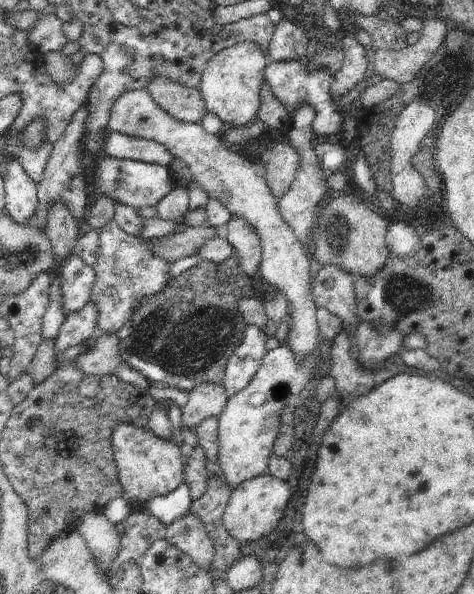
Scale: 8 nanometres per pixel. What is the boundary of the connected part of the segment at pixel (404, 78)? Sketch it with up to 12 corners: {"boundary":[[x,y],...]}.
{"boundary":[[421,19],[415,45],[373,53],[375,74],[405,85],[443,44],[451,25]]}

